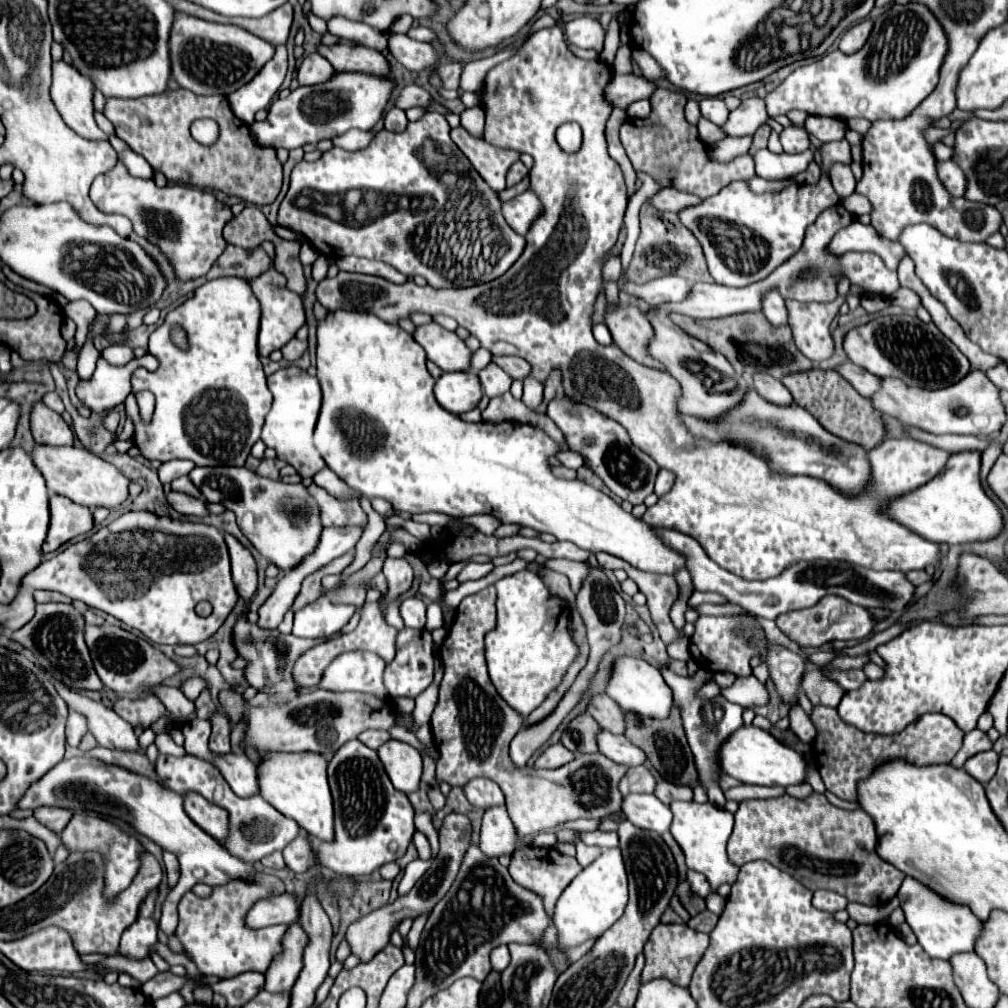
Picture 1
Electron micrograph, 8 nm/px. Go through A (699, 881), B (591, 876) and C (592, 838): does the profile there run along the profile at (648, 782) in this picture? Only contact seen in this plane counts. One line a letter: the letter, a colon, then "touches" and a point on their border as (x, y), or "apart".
A: apart
B: apart
C: apart

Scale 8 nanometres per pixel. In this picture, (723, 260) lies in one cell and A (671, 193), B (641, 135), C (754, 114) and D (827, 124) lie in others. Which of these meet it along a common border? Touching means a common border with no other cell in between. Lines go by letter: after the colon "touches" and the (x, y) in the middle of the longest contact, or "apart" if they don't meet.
A: touches (690, 206)
B: touches (722, 188)
C: apart
D: touches (833, 141)

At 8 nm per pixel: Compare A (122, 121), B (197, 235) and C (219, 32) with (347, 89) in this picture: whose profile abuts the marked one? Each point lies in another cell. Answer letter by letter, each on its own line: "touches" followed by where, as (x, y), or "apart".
A: touches (258, 143)
B: apart
C: apart

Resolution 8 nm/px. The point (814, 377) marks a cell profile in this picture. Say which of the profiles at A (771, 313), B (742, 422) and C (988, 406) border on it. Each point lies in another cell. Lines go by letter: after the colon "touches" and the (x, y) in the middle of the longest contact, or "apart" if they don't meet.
A: apart
B: touches (829, 430)
C: touches (874, 407)

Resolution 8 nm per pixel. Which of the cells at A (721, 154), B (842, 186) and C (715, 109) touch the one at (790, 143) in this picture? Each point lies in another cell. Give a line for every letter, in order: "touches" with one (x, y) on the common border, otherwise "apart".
A: apart
B: apart
C: apart

